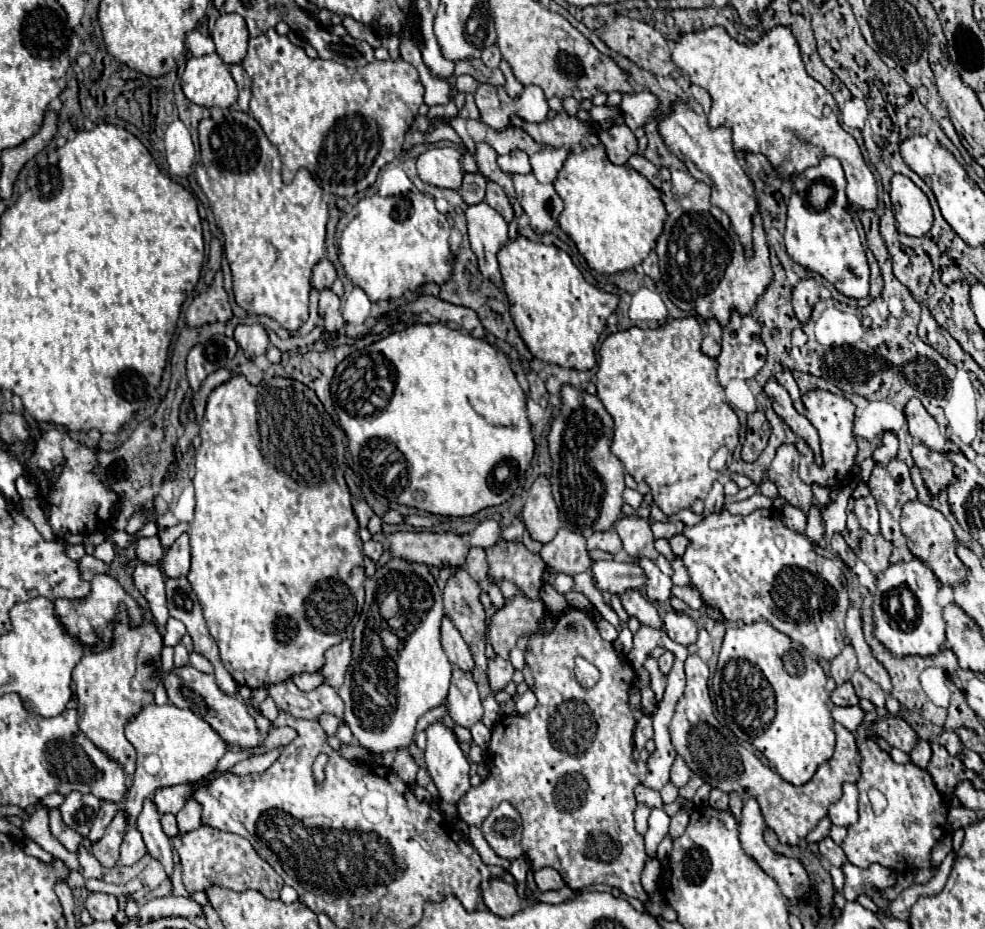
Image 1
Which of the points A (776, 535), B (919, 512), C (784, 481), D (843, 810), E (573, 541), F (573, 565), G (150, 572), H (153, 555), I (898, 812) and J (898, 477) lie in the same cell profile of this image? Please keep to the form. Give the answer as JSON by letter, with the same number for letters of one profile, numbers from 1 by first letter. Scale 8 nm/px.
{"A":1,"B":2,"C":3,"D":4,"E":5,"F":5,"G":6,"H":7,"I":8,"J":9}

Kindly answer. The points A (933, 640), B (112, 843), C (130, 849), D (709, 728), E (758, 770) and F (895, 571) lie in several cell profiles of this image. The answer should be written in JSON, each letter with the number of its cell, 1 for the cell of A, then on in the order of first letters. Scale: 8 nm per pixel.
{"A":1,"B":2,"C":3,"D":4,"E":4,"F":1}

